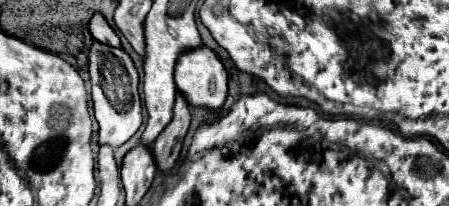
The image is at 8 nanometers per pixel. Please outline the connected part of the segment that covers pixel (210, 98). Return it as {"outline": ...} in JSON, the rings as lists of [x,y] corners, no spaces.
{"outline":[[[201,46],[199,52],[185,52],[179,58],[179,64],[175,66],[175,84],[191,108],[207,108],[217,112],[227,98],[227,72],[215,52],[207,46]]]}

